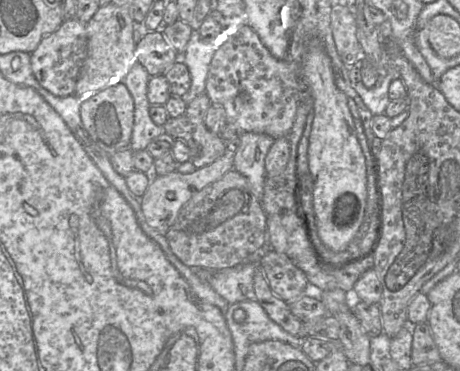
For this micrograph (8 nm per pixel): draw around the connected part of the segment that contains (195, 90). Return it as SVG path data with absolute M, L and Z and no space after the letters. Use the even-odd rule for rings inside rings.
M193 31L184 54L178 59L186 65L190 74L190 88L181 96L186 104L205 93L205 79L212 53L213 51L200 41L198 31Z

